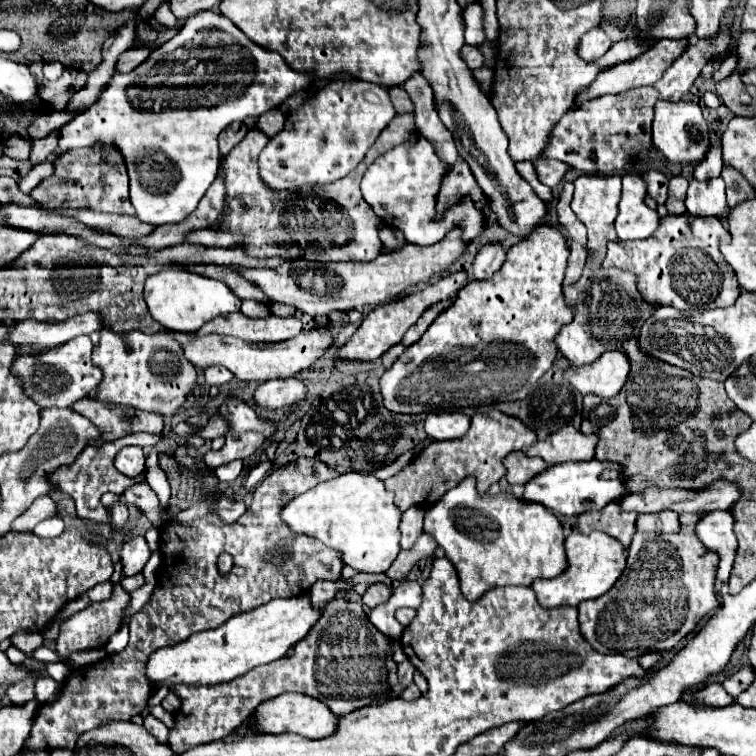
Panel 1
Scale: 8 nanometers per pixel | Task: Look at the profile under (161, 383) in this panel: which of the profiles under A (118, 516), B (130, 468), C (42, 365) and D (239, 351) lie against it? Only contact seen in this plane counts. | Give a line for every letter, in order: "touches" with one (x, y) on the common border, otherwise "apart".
A: apart
B: apart
C: touches (96, 366)
D: touches (183, 350)

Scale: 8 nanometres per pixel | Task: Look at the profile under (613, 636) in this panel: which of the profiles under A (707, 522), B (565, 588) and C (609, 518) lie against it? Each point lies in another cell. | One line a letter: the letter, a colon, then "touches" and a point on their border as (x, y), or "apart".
A: touches (707, 547)
B: touches (613, 584)
C: touches (631, 539)

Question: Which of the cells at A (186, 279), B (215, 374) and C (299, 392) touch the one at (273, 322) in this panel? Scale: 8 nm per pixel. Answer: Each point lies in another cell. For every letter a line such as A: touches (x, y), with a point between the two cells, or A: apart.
A: touches (215, 317)
B: apart
C: apart

